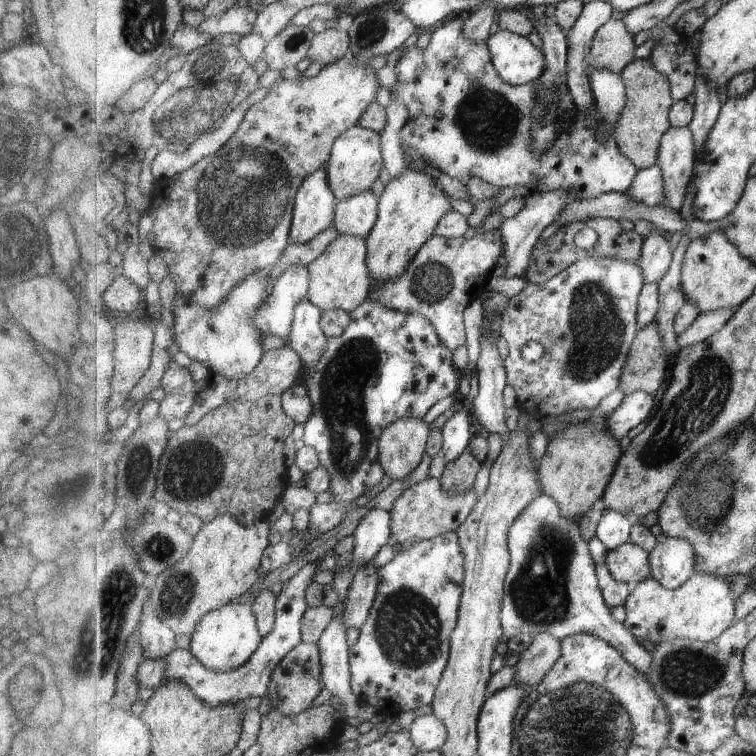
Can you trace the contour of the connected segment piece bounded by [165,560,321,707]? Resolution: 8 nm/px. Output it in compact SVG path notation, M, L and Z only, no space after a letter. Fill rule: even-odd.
M316 560L312 563L305 565L295 576L291 577L287 582L283 584L282 590L278 595L276 602L276 623L274 629L262 639L260 647L255 651L252 658L248 660L241 668L234 671L214 671L206 666L203 666L189 649L175 649L168 657L168 666L165 671L166 680L181 680L199 697L203 702L206 702L212 707L218 707L219 705L235 705L243 702L245 698L253 698L253 696L259 696L259 698L267 697L269 692L269 683L272 679L272 674L275 668L281 664L281 661L293 650L297 648L302 640L302 620L305 611L310 607L307 602L306 592L309 585L312 583L311 578L313 574L317 572L317 564L321 560Z

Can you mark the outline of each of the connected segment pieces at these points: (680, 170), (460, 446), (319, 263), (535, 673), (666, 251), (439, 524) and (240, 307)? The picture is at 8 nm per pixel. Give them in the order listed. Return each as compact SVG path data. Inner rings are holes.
M671 127L660 144L657 165L662 168L666 199L663 207L681 212L694 176L698 152L689 127Z
M460 400L458 411L441 429L443 445L440 451L446 463L455 462L468 450L469 443L474 437L471 427L471 418L467 414L466 404L464 405Z
M339 235L327 250L309 264L311 275L307 298L321 310L341 309L350 313L370 298L374 278L368 267L368 241L355 235Z
M549 633L537 635L519 654L519 661L515 665L517 674L514 683L535 688L553 670L561 655L562 640Z
M653 228L651 234L645 238L639 263L644 273L644 283L661 283L674 262L674 251L668 235L659 229Z
M427 477L424 481L415 483L394 501L390 510L395 544L403 544L411 538L420 538L421 541L434 539L456 531L472 514L479 499L473 491L457 496L445 492L440 479Z
M254 273L239 283L227 299L212 309L203 308L188 296L177 292L173 300L172 315L174 317L174 338L179 350L188 354L193 361L203 364L211 373L224 376L229 380L241 380L249 376L266 353L265 348L261 348L261 341L265 335L255 326L252 318L257 314L259 307L270 297L272 292L270 284L268 275L259 276L258 273Z

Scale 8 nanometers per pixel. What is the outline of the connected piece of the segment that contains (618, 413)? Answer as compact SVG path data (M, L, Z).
M645 391L626 395L617 410L606 419L608 431L618 440L625 438L639 423L650 420L653 408L655 398Z

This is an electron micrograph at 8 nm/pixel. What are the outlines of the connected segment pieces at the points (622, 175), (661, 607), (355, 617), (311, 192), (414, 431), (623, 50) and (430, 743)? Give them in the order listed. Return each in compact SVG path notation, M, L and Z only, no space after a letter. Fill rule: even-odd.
M462 14L453 17L451 20L442 24L433 34L431 42L426 49L420 49L417 46L410 47L405 54L403 54L397 64L395 65L396 71L398 72L398 83L392 88L393 90L393 100L395 103L402 103L408 109L408 121L404 124L401 129L400 137L402 143L405 146L411 146L419 154L423 161L431 164L437 170L447 174L450 177L457 178L464 186L472 179L477 177L478 179L484 180L489 184L494 184L497 188L503 188L504 186L524 186L531 188L534 192L548 193L551 191L570 191L572 193L572 198L576 201L583 199L596 199L604 195L605 193L628 193L629 188L632 187L633 181L636 179L637 173L640 171L636 164L633 164L619 148L617 141L615 140L605 140L600 141L598 139L598 124L599 120L597 114L593 111L581 110L575 106L574 114L569 116L561 113L558 106L548 107L550 102L543 95L544 92L540 91L542 88L542 80L537 79L536 81L517 86L509 84L502 79L502 76L497 72L495 65L492 61L492 56L486 42L475 42L468 39L462 31L465 17ZM542 119L551 121L552 123L560 122L563 126L560 138L558 142L553 143L551 148L548 148L545 152L537 152L534 149L532 130Z
M695 571L694 577L678 589L668 589L653 576L633 586L627 599L625 626L639 640L649 640L656 646L680 638L710 643L735 624L736 594L727 577Z
M361 567L356 572L340 614L341 622L347 628L361 630L368 621L380 583L378 570Z
M325 167L308 176L296 196L290 242L311 243L322 232L333 227L338 201Z
M402 418L390 424L378 440L378 462L392 480L407 478L425 458L430 426L422 419Z
M611 19L596 32L588 56L591 67L621 74L623 69L633 62L637 44L633 42L634 34L631 34L627 27L621 19Z
M434 713L415 717L409 729L412 743L423 752L439 751L448 737L448 728Z

